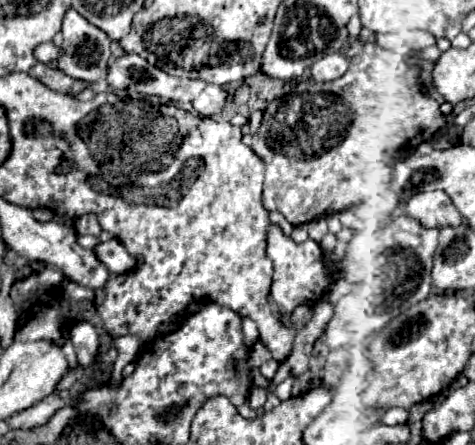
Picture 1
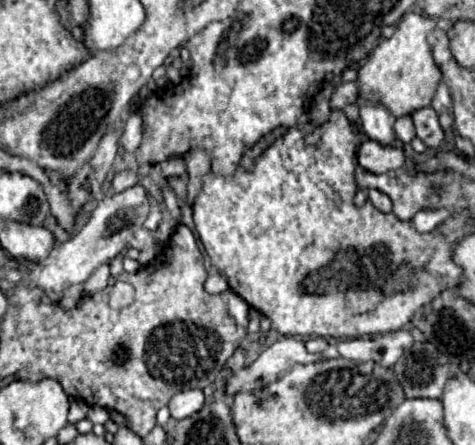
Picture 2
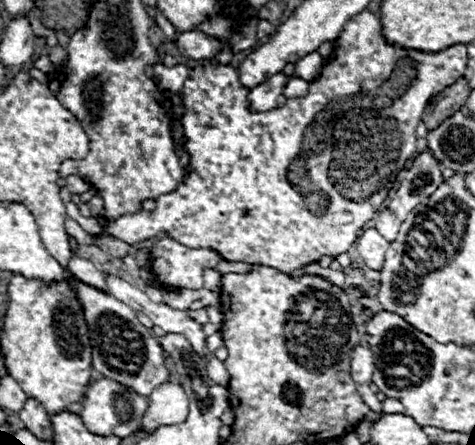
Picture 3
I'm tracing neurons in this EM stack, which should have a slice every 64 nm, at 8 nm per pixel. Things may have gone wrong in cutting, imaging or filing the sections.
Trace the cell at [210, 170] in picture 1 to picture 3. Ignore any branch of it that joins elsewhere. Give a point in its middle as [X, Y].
[262, 189]

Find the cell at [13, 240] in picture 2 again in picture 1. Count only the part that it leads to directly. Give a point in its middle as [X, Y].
[434, 210]

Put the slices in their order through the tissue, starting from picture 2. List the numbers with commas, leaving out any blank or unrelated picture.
2, 3, 1

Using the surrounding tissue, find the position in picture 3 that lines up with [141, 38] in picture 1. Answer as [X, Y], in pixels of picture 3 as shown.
[454, 201]

